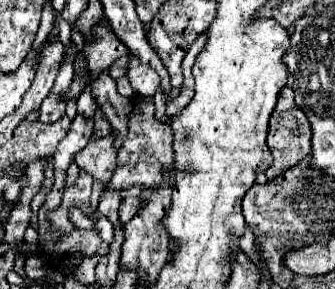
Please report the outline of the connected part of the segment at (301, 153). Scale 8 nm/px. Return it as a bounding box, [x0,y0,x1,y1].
[265,87,311,179]

